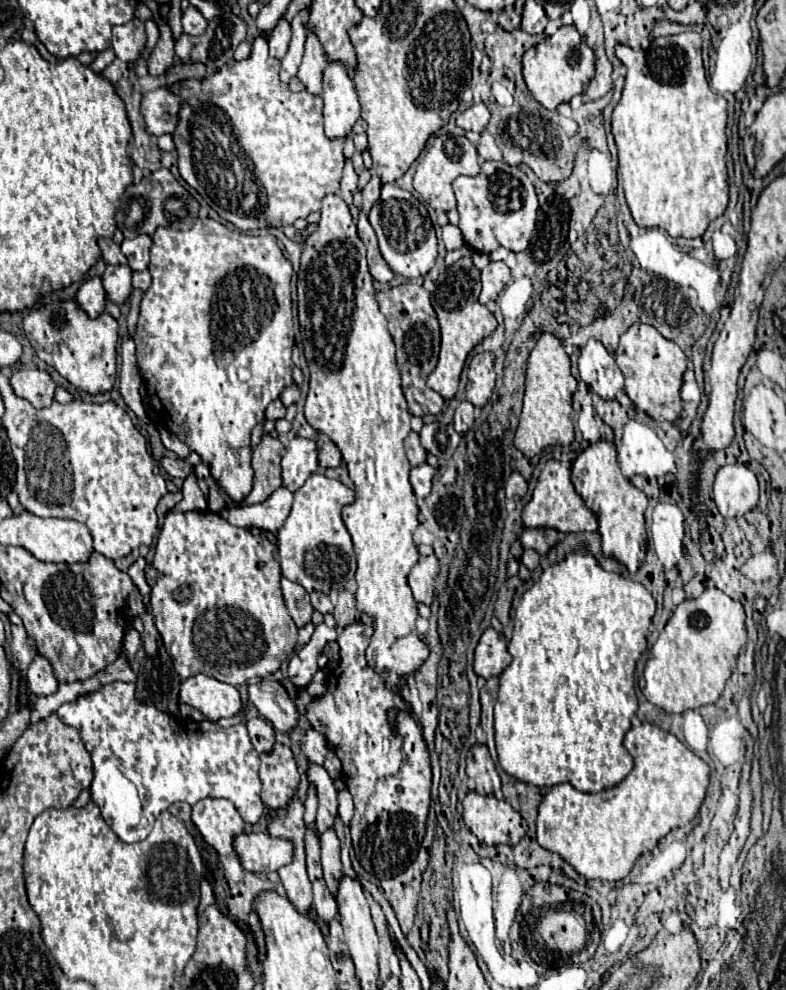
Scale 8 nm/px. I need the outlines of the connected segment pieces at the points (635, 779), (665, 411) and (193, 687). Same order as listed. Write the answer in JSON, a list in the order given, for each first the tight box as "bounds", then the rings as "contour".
[{"bounds":[537,723,709,881],"contour":[[[641,723],[631,727],[623,741],[625,749],[633,757],[633,771],[615,787],[605,789],[601,793],[581,793],[569,783],[561,783],[549,789],[539,805],[537,815],[537,841],[543,849],[559,853],[567,863],[575,867],[575,871],[587,879],[603,879],[603,881],[619,881],[623,879],[635,859],[651,851],[661,837],[669,831],[687,825],[699,813],[699,807],[705,799],[705,791],[709,785],[709,767],[703,759],[691,753],[675,735],[651,725]]]},{"bounds":[615,323,687,423],"contour":[[[633,323],[619,341],[615,349],[615,361],[625,375],[625,393],[629,399],[653,417],[657,423],[677,421],[683,411],[683,401],[679,397],[681,379],[687,369],[687,357],[681,347],[669,339],[665,339],[655,327]]]},{"bounds":[179,673,243,721],"contour":[[[201,673],[181,683],[179,699],[201,711],[209,721],[233,717],[243,707],[239,691],[233,685],[221,683]]]}]

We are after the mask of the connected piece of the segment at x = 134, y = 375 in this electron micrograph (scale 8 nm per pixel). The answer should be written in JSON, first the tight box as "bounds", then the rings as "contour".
{"bounds":[119,333,149,421],"contour":[[[125,333],[123,341],[121,341],[121,357],[123,357],[123,367],[121,367],[121,377],[119,377],[121,379],[119,391],[121,391],[127,407],[141,421],[149,421],[145,415],[145,409],[141,405],[141,395],[139,395],[141,375],[139,375],[139,367],[137,367],[137,359],[135,359],[135,343],[129,333]]]}

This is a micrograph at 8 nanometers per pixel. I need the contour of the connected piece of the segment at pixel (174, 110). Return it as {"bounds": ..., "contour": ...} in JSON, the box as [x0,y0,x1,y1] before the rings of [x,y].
{"bounds":[141,87,183,137],"contour":[[[161,87],[143,95],[141,109],[145,115],[147,131],[155,137],[163,133],[173,133],[179,123],[179,111],[183,109],[183,99],[173,91]]]}

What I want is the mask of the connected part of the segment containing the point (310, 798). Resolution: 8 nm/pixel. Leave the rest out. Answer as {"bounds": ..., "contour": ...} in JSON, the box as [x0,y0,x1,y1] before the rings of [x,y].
{"bounds":[305,787,317,829],"contour":[[[309,787],[309,795],[305,799],[305,823],[315,829],[315,813],[317,813],[317,799],[313,787]]]}

